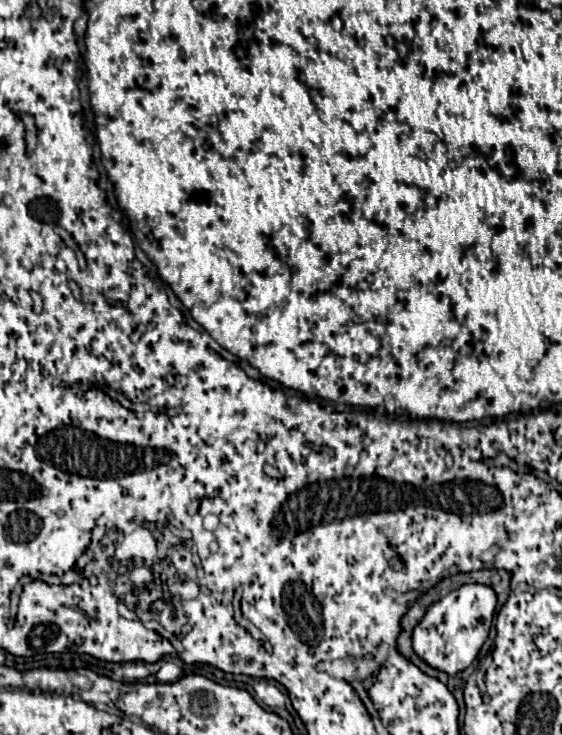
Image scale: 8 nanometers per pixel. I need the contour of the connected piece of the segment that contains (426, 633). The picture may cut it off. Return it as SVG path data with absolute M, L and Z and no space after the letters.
M464 584L428 608L418 628L414 628L412 646L416 654L422 660L426 660L432 668L444 670L446 674L456 674L468 668L478 656L478 650L488 638L494 612L496 612L496 592L490 586Z

